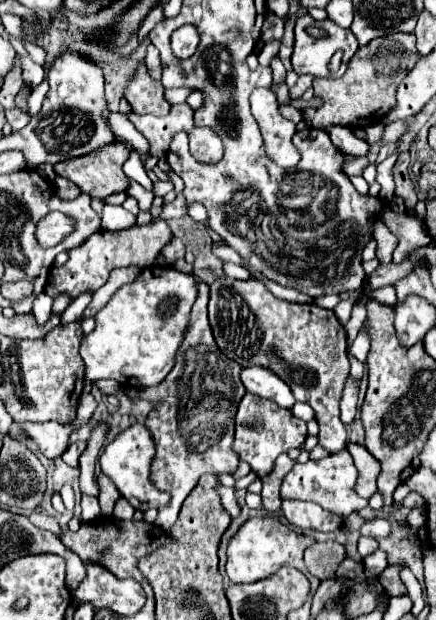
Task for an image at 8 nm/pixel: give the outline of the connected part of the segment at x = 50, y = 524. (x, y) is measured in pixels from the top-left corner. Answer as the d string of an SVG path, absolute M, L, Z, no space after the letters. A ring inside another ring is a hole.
M33 512L33 514L29 516L29 520L31 520L37 528L51 530L51 532L59 534L59 524L57 524L57 520L55 520L55 518L51 518L51 516L45 516L45 514L39 514L39 512Z

